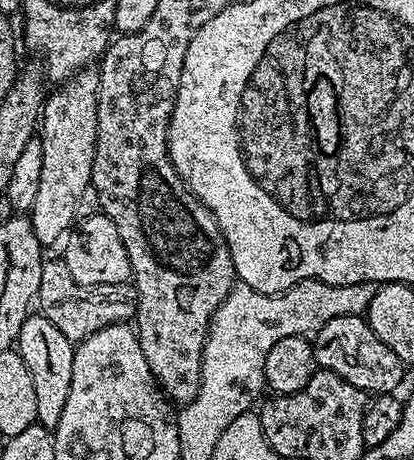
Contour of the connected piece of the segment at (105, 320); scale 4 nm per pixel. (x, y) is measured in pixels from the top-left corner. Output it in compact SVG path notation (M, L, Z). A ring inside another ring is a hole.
M61 258L48 259L43 263L37 304L41 306L40 313L49 318L65 338L78 342L97 334L97 330L105 330L105 326L122 324L134 317L137 308L132 297L122 296L119 292L122 291L110 287L90 288L75 284L73 274L69 274L69 268Z

